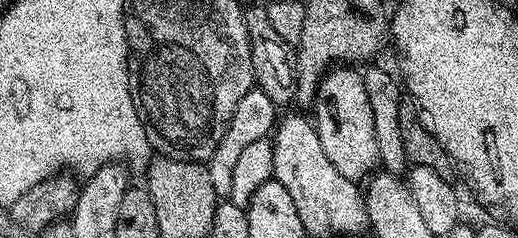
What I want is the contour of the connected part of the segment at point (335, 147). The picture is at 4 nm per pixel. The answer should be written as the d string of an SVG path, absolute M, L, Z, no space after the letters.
M338 65L327 71L318 86L314 109L313 118L316 120L320 145L324 145L328 161L332 161L332 165L336 165L336 169L340 169L340 173L349 179L362 181L365 175L373 176L380 162L372 104L368 101L368 89L364 89L362 71L350 65Z

